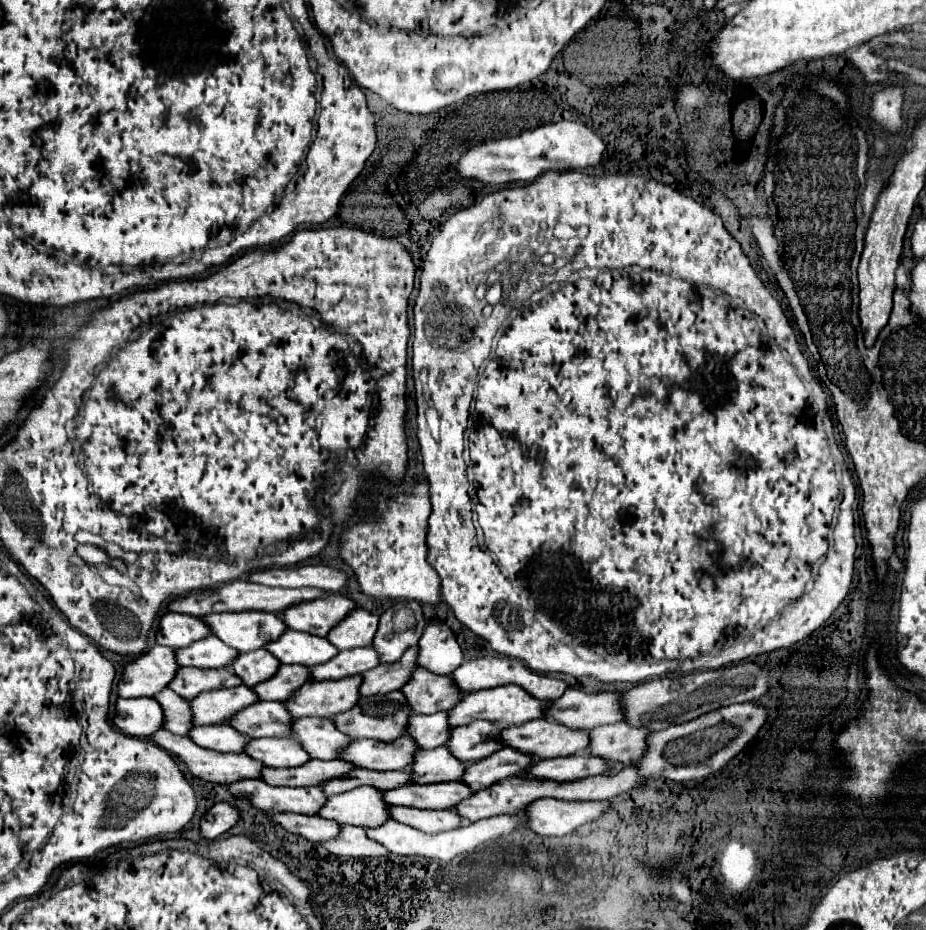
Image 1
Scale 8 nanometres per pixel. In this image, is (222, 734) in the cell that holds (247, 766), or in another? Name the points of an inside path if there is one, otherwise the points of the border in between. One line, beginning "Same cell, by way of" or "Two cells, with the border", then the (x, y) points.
Two cells, with the border (190, 735), (190, 738), (202, 748), (227, 753), (246, 751)

